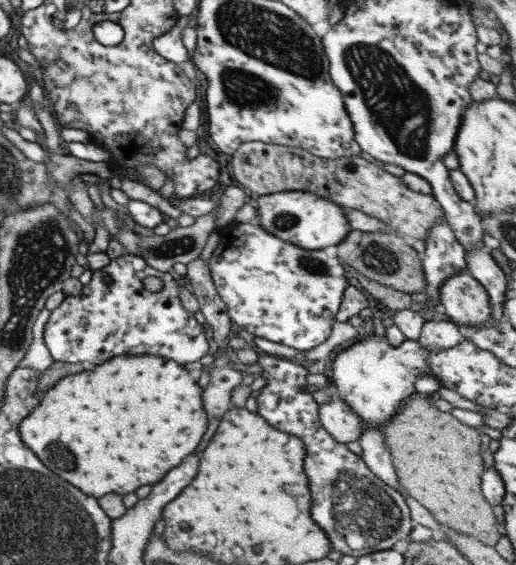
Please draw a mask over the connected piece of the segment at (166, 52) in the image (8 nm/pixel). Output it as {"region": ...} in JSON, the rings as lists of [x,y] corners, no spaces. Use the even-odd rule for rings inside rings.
{"region":[[[190,16],[178,17],[177,23],[172,29],[154,41],[154,48],[160,52],[160,56],[166,58],[170,63],[181,65],[189,60],[182,42],[182,31],[187,26],[190,26]]]}

